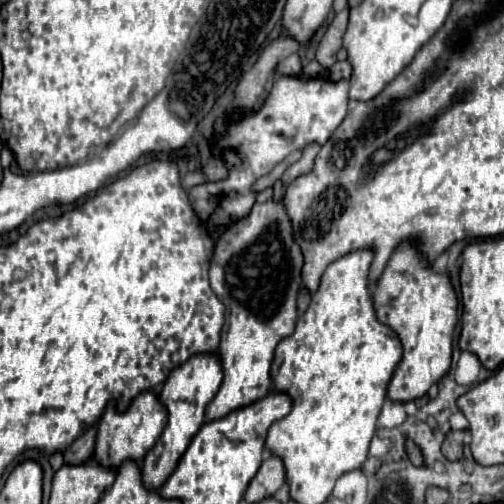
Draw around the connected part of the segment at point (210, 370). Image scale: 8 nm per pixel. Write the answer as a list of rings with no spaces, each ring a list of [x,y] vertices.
[[[217,355],[215,357],[191,357],[191,361],[187,361],[187,365],[181,365],[179,369],[171,371],[171,375],[163,383],[163,389],[159,395],[161,403],[167,409],[167,425],[161,433],[159,443],[141,461],[141,479],[147,489],[151,489],[151,491],[159,489],[167,481],[167,477],[175,471],[175,465],[183,457],[191,437],[205,423],[205,407],[215,397],[215,393],[221,385],[221,379],[223,379],[223,373],[221,373]]]

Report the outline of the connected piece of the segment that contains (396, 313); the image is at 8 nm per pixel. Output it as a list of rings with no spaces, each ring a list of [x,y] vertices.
[[[403,243],[395,249],[377,281],[373,307],[377,319],[393,329],[403,345],[403,357],[391,377],[387,397],[397,403],[423,397],[451,365],[453,331],[459,319],[457,295],[451,289],[449,277],[429,271],[429,263],[417,253],[417,249],[411,243]]]

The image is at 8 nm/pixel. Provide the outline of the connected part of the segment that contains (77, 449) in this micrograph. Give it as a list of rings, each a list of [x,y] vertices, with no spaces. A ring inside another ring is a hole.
[[[91,427],[87,433],[83,433],[71,443],[71,447],[63,453],[65,465],[83,465],[89,461],[95,447],[95,433],[95,427]]]

